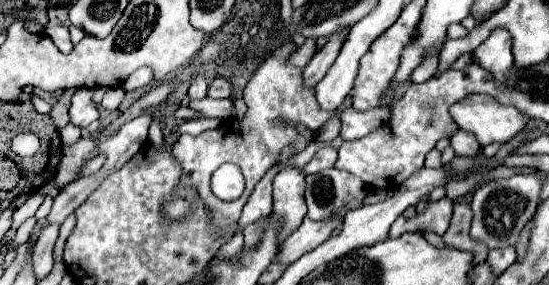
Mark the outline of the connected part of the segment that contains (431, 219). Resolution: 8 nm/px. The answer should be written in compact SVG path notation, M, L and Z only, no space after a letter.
M443 197L439 201L429 201L421 215L405 219L403 215L391 225L389 237L399 237L405 231L433 231L443 235L449 229L449 221L453 215L453 201Z

